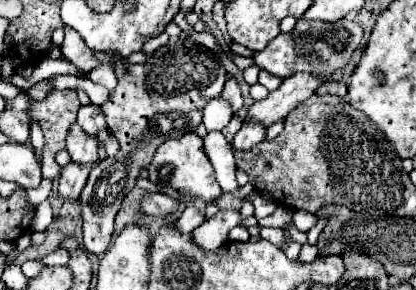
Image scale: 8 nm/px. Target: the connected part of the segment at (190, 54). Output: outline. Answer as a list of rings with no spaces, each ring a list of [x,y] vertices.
[[[174,38],[168,44],[160,46],[156,52],[148,56],[148,62],[144,64],[122,64],[118,62],[116,68],[118,86],[110,92],[108,100],[102,104],[102,112],[106,114],[106,122],[110,132],[116,136],[120,150],[114,158],[106,158],[100,164],[94,166],[90,172],[90,178],[80,194],[82,202],[82,218],[84,218],[84,248],[92,254],[104,254],[112,234],[114,234],[114,216],[124,200],[124,196],[136,186],[136,180],[140,178],[140,170],[150,166],[150,160],[156,152],[156,148],[166,142],[168,138],[178,138],[186,132],[192,132],[202,122],[202,108],[210,98],[220,96],[224,82],[226,82],[226,68],[218,54],[210,52],[202,44],[198,44],[192,38]]]

